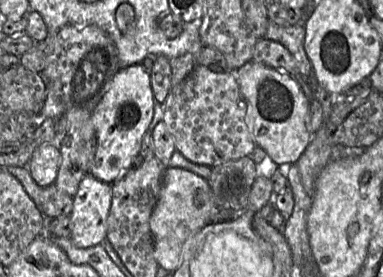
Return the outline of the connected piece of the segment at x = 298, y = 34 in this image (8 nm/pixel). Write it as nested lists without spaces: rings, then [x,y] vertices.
[[[269,20],[266,38],[281,43],[290,51],[301,74],[300,83],[306,83],[312,70],[312,63],[304,48],[305,24],[282,26]]]

